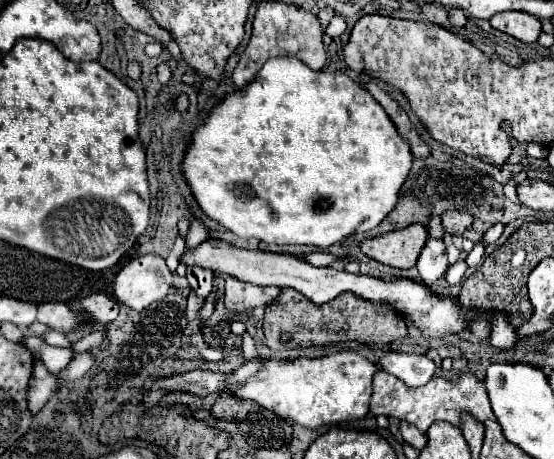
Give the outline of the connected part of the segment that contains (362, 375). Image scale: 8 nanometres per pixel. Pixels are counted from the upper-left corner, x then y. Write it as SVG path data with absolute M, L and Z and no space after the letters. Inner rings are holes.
M337 352L323 358L297 358L297 360L265 360L265 362L247 362L237 368L233 374L215 374L215 372L187 372L173 378L155 382L153 394L143 398L145 404L157 404L161 394L155 390L187 390L195 394L209 394L221 388L229 388L239 398L255 400L259 406L273 410L275 414L291 418L295 424L305 428L319 428L325 424L349 422L363 418L369 412L371 400L371 382L377 366L357 352Z

